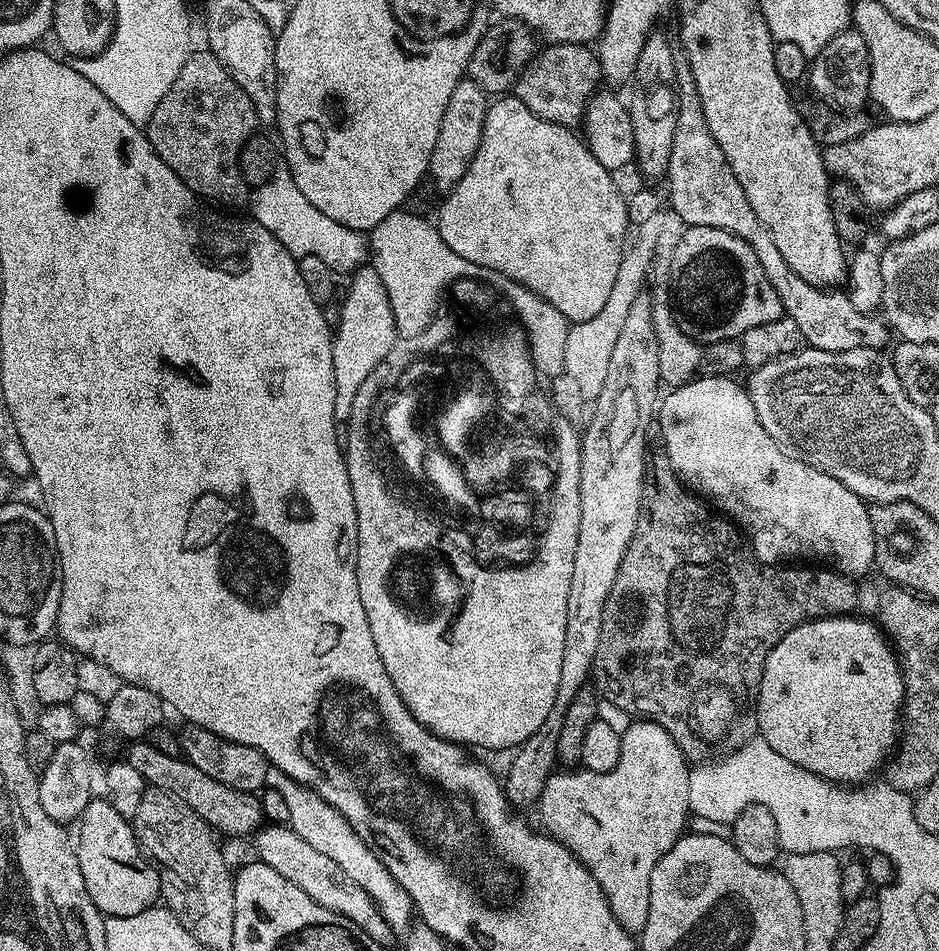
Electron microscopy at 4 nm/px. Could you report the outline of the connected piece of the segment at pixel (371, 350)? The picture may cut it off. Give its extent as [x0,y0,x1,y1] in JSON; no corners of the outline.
[332,266,398,422]

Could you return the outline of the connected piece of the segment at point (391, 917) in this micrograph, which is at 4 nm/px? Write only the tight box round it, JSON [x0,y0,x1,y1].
[267,767,414,934]

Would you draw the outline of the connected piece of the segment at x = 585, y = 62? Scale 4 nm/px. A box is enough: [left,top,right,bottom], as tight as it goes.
[514,44,602,126]

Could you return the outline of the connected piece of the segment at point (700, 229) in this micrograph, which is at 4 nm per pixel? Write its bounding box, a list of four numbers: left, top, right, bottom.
[670,226,785,346]

